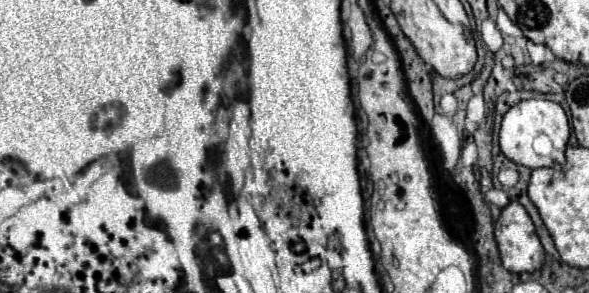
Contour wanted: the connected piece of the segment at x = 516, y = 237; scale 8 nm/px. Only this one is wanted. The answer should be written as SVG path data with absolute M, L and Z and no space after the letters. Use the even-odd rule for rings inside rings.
M510 201L496 221L496 241L502 265L510 273L532 273L544 263L544 247L536 235L536 227L518 201Z

